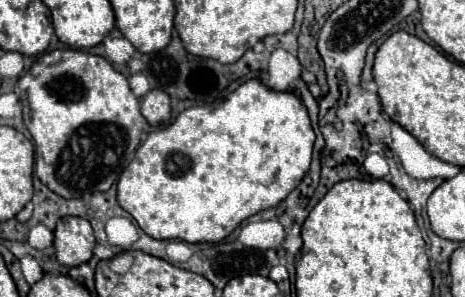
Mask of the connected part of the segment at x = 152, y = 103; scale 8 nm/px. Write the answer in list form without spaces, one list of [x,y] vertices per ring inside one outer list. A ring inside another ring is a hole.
[[[151,90],[141,98],[141,114],[151,126],[163,126],[171,120],[169,96],[163,90]]]

